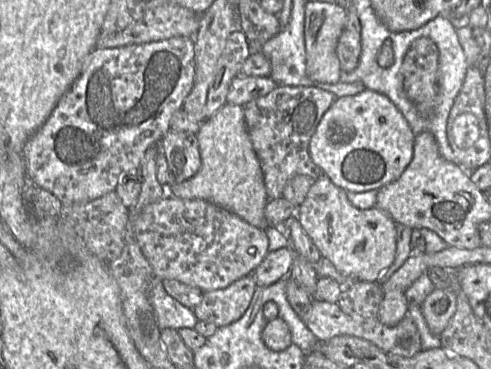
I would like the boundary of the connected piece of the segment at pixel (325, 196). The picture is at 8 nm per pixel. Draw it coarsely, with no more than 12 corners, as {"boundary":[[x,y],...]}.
{"boundary":[[324,174],[294,216],[351,280],[378,281],[397,224]]}

